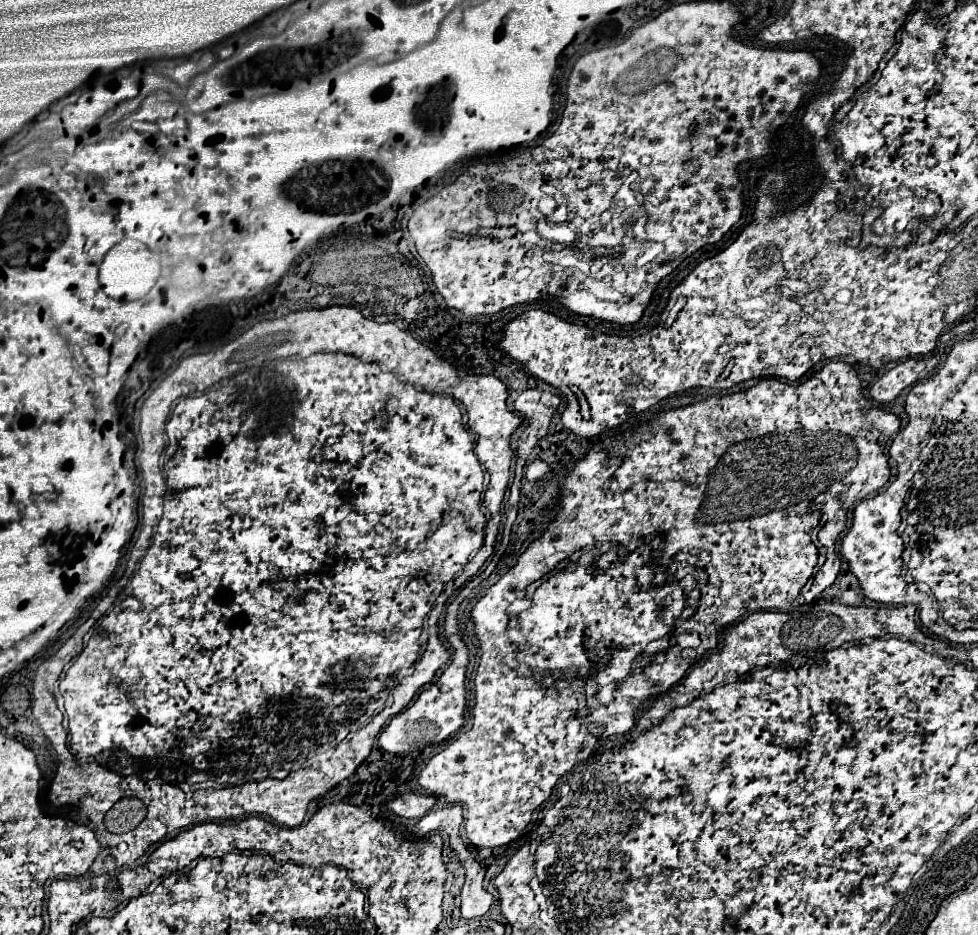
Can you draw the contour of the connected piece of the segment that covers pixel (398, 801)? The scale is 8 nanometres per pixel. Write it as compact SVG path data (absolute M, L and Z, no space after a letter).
M407 793L407 799L395 797L387 803L389 811L407 819L421 819L433 805L435 805L433 795L419 795L419 793Z

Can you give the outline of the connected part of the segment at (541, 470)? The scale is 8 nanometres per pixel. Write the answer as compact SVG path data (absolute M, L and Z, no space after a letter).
M533 459L529 465L527 465L527 479L529 481L537 481L537 479L541 479L545 473L547 473L547 469L549 469L549 465L547 463L543 463L541 459Z

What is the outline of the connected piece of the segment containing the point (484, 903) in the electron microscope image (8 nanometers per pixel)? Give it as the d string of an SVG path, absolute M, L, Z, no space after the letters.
M475 859L463 861L465 885L461 889L461 917L475 919L489 911L493 897L483 889L483 867Z

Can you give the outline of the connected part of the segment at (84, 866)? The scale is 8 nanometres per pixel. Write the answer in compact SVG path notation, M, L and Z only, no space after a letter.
M73 823L69 831L69 859L67 859L67 877L79 877L89 871L97 853L99 841L89 827L79 827Z

